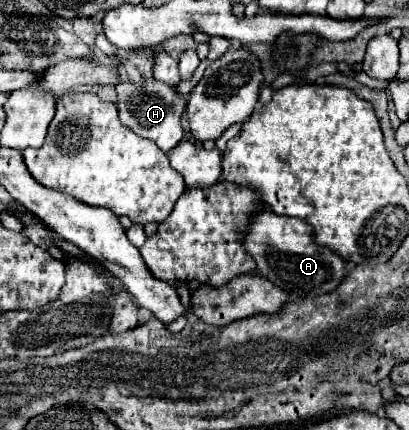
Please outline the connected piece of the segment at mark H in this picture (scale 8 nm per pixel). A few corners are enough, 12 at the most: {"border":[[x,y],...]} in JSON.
{"border":[[156,78],[116,86],[120,122],[170,152],[186,100]]}

